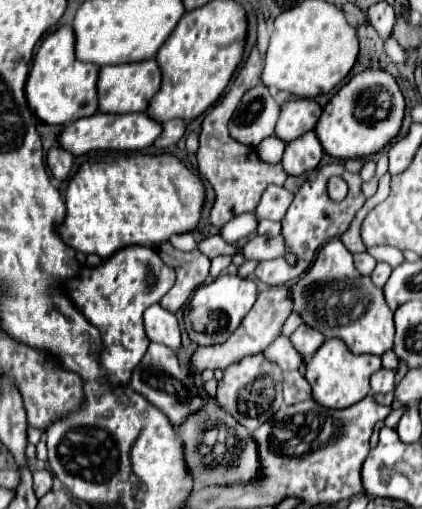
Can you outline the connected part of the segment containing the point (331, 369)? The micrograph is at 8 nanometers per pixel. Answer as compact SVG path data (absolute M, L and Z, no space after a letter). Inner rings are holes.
M329 339L325 341L317 353L307 361L307 381L311 385L315 401L319 405L327 405L327 409L343 409L347 405L359 403L363 397L369 395L369 377L381 367L381 357L363 353L363 355L353 355L347 351L345 343L341 339Z

